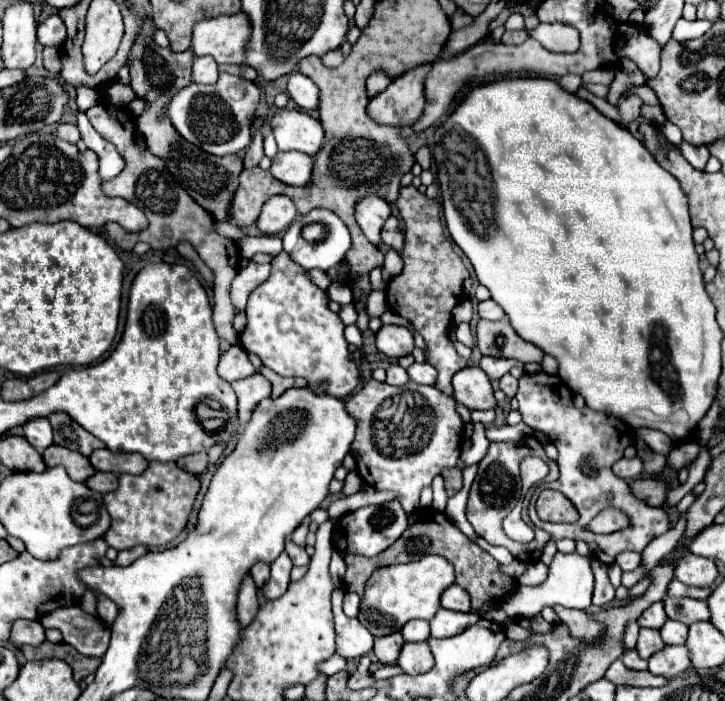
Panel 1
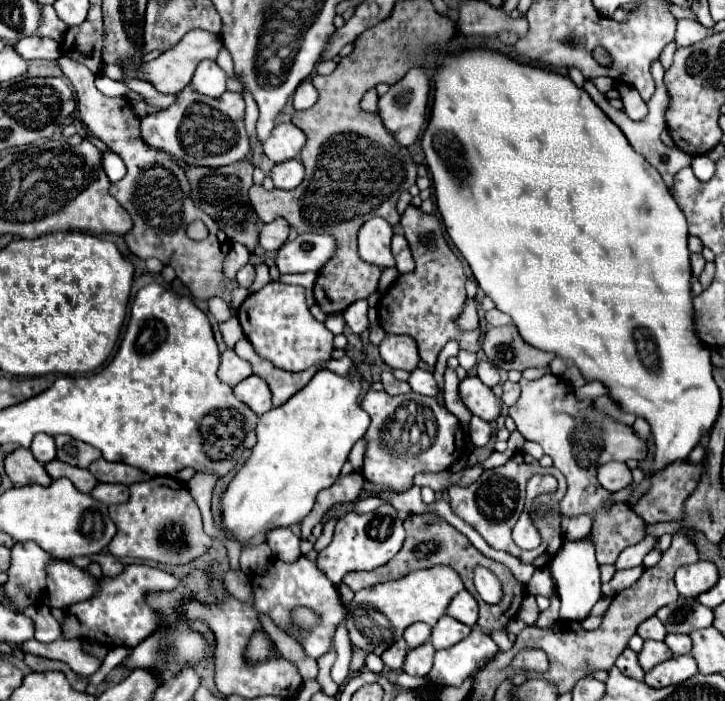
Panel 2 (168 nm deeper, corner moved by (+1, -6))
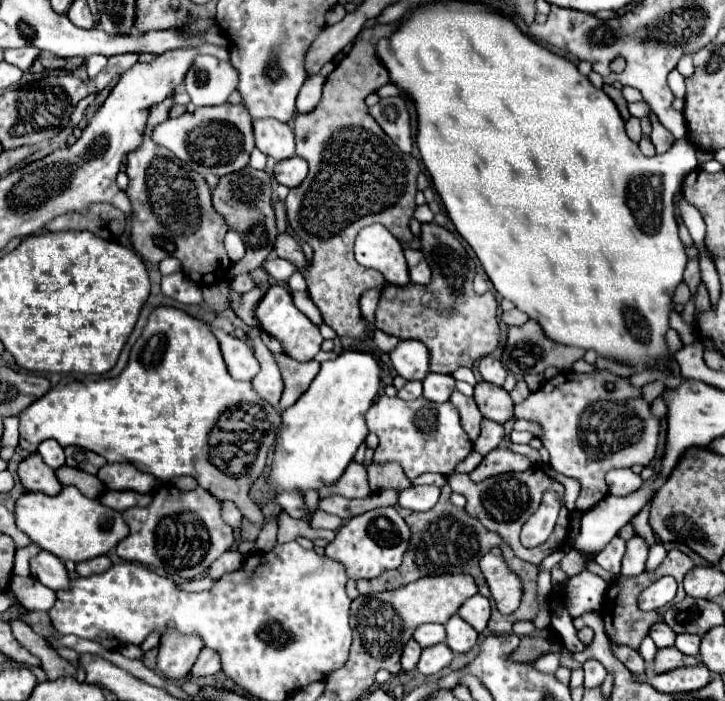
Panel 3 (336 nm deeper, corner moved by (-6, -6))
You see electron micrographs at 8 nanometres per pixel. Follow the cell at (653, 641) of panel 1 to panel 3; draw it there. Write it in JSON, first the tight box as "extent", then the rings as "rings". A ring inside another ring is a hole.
{"extent":[653,646,699,674],"rings":[[[675,646],[659,648],[657,654],[655,654],[655,660],[653,660],[653,672],[661,674],[661,672],[667,672],[667,670],[675,670],[675,668],[681,668],[681,666],[695,666],[695,664],[699,664],[699,658],[685,656]]]}

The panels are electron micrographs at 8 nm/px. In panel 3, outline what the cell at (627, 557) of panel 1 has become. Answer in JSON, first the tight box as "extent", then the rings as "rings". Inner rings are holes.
{"extent":[621,536,649,576],"rings":[[[633,536],[627,542],[627,552],[623,556],[621,574],[623,576],[637,576],[637,574],[641,574],[643,568],[645,568],[647,552],[649,552],[649,546],[645,544],[645,540],[641,536]]]}

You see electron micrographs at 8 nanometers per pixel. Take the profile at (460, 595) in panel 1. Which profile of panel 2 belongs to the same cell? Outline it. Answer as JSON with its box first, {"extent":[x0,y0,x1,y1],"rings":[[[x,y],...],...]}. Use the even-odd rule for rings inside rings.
{"extent":[448,590,478,626],"rings":[[[462,590],[450,602],[448,614],[466,626],[474,626],[478,622],[478,602],[468,590]]]}

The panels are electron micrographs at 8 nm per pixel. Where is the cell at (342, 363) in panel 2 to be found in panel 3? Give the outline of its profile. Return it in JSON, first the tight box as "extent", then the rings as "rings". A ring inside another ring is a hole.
{"extent":[275,354,321,410],"rings":[[[277,354],[275,362],[277,362],[281,376],[283,376],[283,382],[285,382],[285,390],[283,390],[283,396],[281,396],[277,410],[285,410],[285,408],[293,406],[297,402],[297,398],[309,388],[309,384],[317,376],[321,364],[315,360],[295,362],[293,358],[289,358],[285,354]]]}

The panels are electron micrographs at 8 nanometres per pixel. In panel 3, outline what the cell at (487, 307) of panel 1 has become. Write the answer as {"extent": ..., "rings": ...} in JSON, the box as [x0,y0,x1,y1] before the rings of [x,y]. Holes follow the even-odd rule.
{"extent":[501,310,529,326],"rings":[[[509,310],[509,312],[503,312],[501,314],[501,320],[507,324],[507,326],[523,326],[529,318],[527,318],[527,314],[523,314],[521,310]]]}

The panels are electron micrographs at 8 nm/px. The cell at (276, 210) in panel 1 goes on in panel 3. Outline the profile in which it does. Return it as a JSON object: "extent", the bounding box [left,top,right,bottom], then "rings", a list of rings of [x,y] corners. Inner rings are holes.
{"extent":[275,234,305,270],"rings":[[[279,234],[277,236],[277,240],[275,240],[275,252],[277,252],[279,258],[289,258],[291,262],[295,262],[299,270],[305,264],[305,256],[303,256],[301,246],[289,234]]]}

